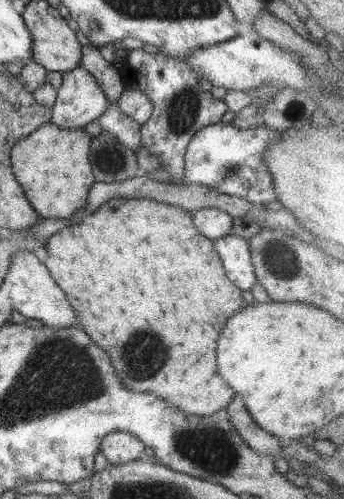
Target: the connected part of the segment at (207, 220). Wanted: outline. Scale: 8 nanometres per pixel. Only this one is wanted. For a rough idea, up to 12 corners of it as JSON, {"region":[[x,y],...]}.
{"region":[[217,208],[192,212],[194,226],[212,241],[231,234],[233,217]]}

